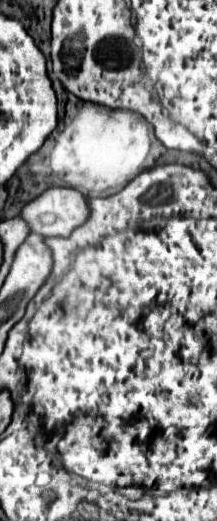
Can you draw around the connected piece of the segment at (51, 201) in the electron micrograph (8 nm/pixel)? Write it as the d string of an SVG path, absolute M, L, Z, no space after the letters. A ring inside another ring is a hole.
M52 187L24 205L20 217L30 227L30 233L42 237L68 237L88 219L88 205L80 191Z

